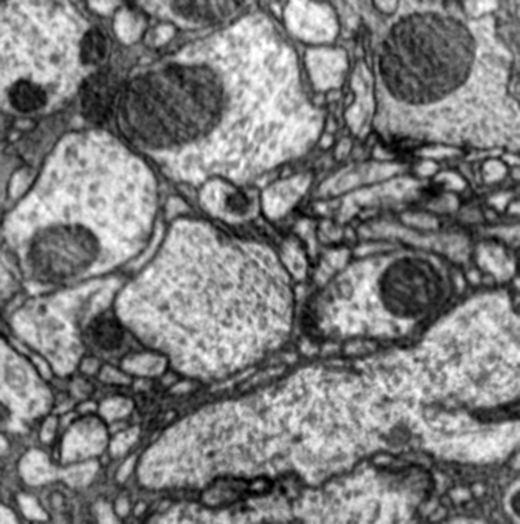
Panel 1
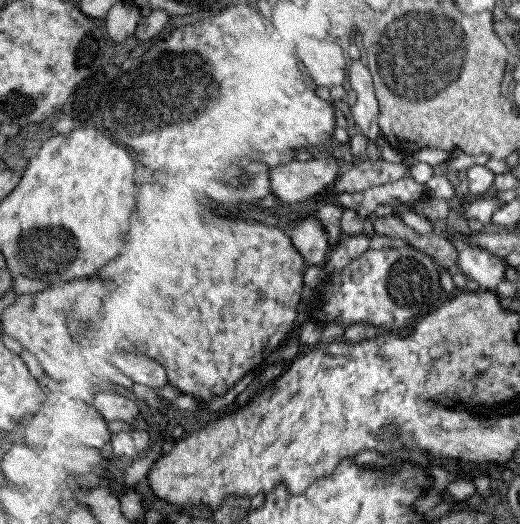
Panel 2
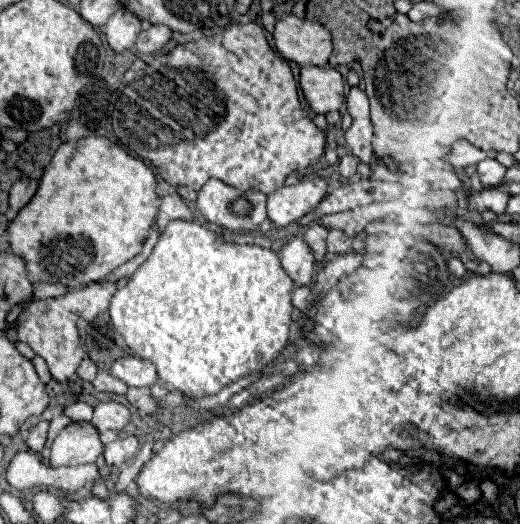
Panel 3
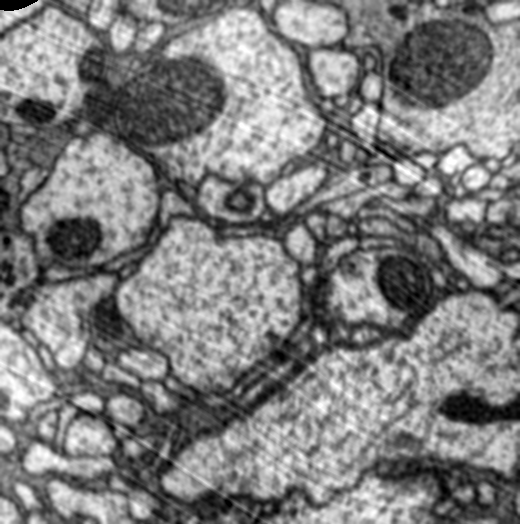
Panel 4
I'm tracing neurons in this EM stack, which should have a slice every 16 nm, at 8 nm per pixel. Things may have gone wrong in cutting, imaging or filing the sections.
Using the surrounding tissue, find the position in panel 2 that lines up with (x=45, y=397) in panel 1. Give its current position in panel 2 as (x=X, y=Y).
(x=35, y=394)

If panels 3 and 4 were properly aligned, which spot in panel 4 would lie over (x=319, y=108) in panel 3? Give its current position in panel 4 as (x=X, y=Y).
(x=326, y=92)

